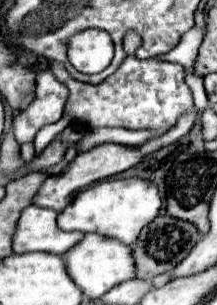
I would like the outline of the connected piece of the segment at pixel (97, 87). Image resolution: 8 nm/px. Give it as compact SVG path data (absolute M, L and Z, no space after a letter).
M128 56L122 66L100 84L86 84L70 78L68 70L60 62L52 62L50 72L70 90L70 98L66 100L64 110L68 110L74 124L86 128L118 126L128 130L150 130L152 138L160 138L176 126L182 114L194 110L192 92L184 82L184 68L174 62L156 58L138 60L136 56Z

